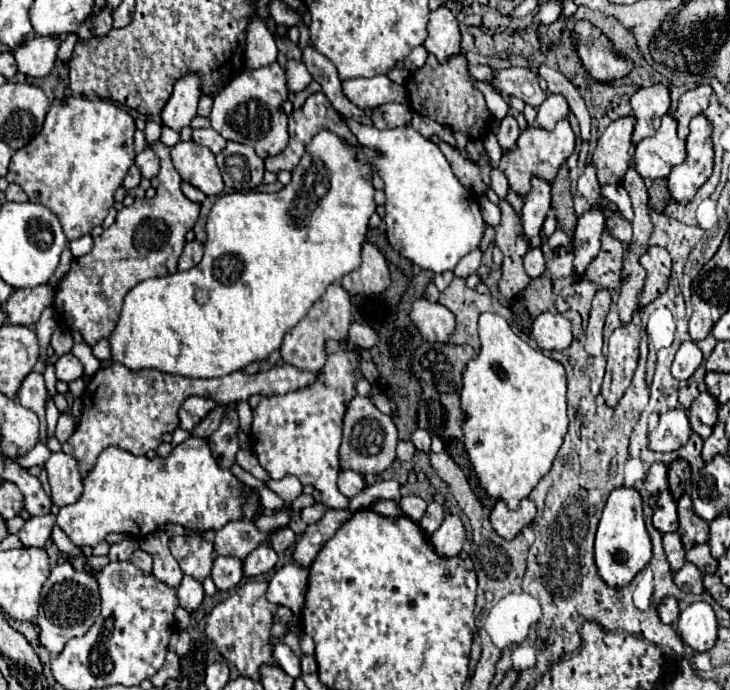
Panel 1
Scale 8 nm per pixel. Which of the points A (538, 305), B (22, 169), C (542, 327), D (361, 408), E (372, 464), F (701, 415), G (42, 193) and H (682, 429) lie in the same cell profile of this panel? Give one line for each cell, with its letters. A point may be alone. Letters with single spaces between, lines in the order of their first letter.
A
B G
C
D E
F
H

